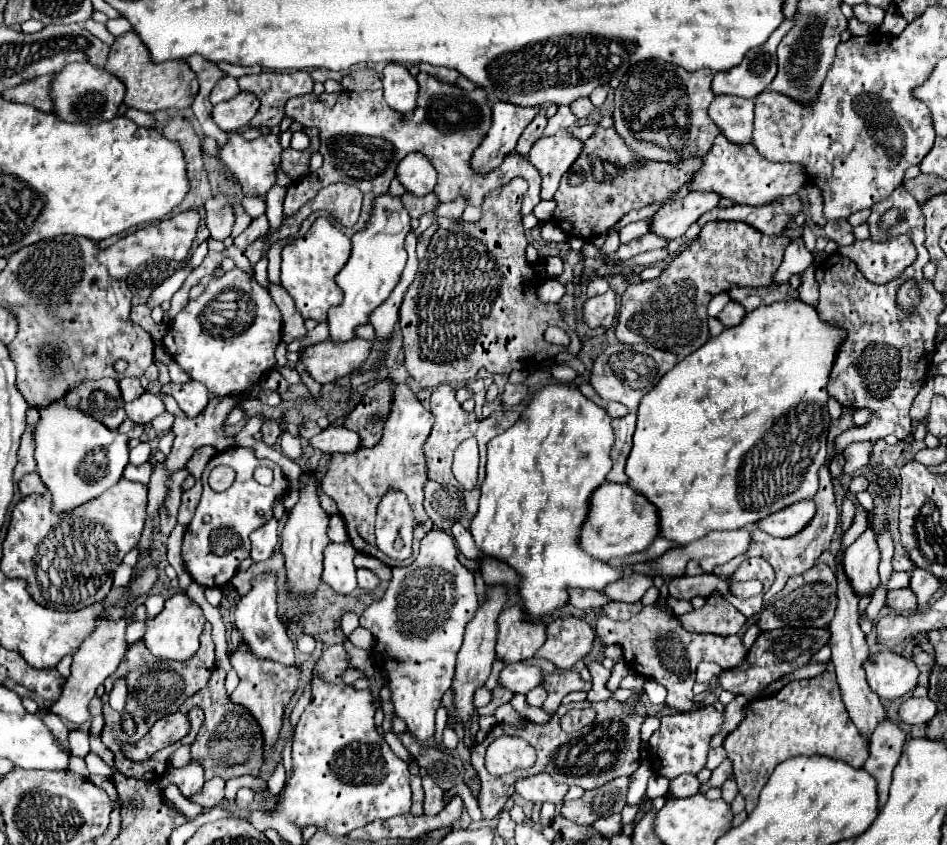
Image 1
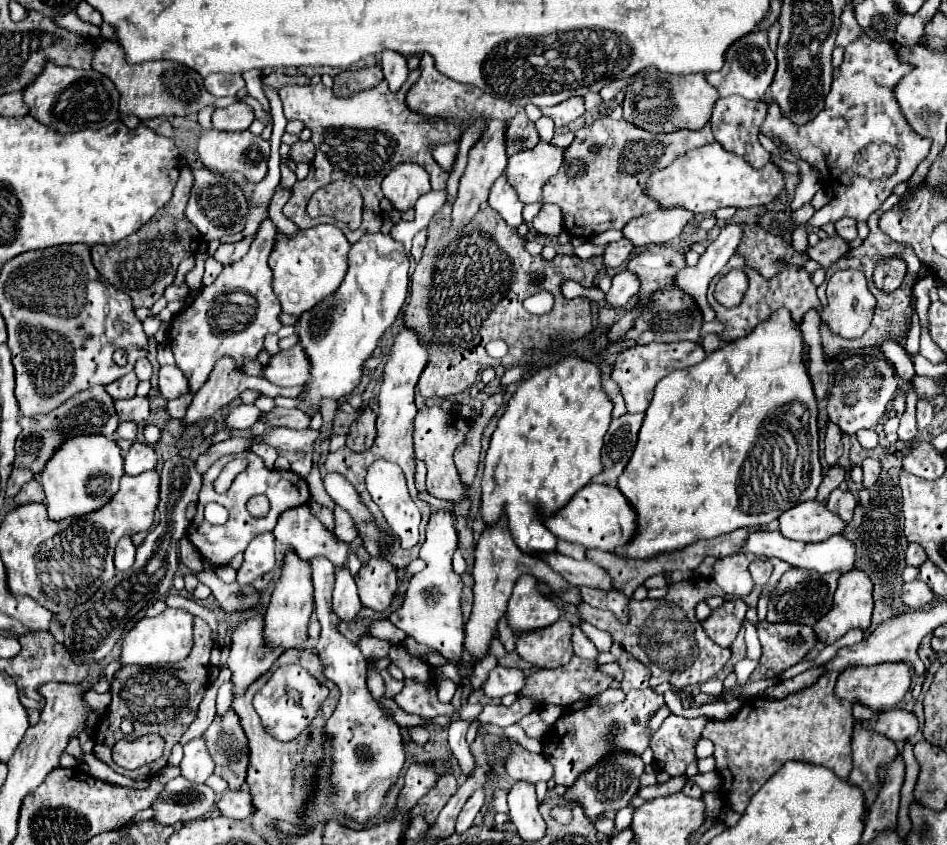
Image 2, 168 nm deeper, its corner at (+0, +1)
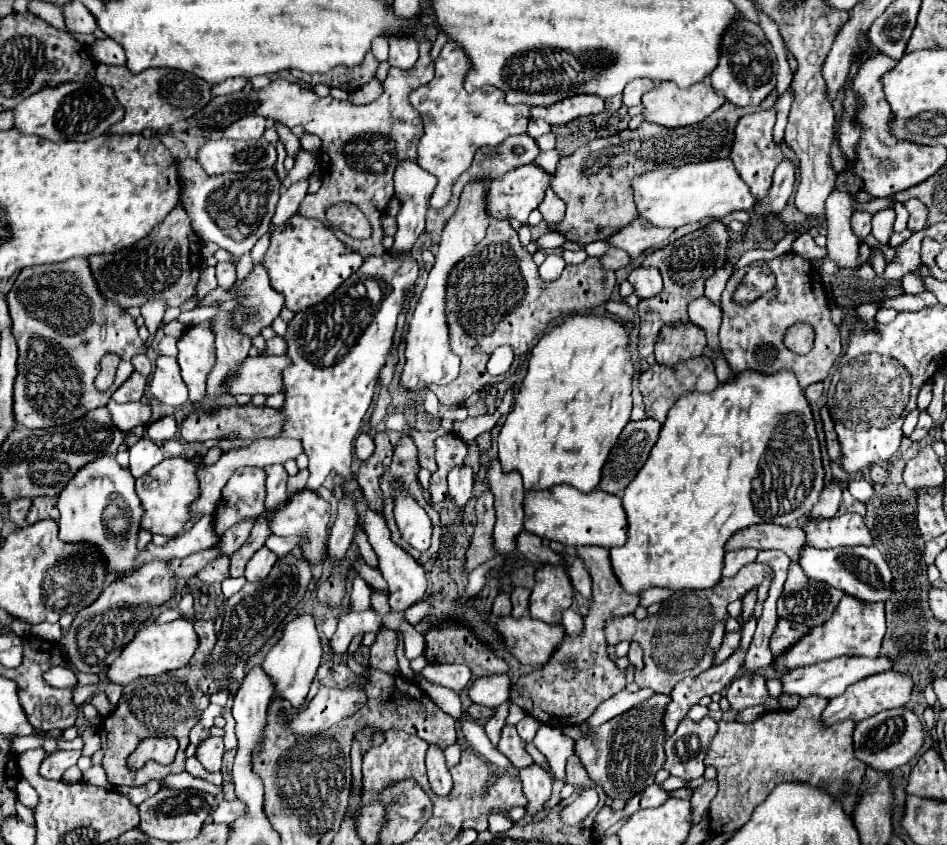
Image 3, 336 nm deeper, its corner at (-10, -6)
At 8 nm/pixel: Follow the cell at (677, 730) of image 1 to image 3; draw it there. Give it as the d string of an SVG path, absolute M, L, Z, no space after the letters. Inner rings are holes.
M705 715L699 723L683 719L675 735L665 741L667 759L663 763L663 769L685 781L701 777L705 771L703 757L715 733L717 733L717 723L709 715Z

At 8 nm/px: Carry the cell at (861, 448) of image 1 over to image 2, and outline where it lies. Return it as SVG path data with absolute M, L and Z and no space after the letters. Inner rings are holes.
M831 466L825 476L823 476L823 482L819 486L819 494L817 494L817 502L825 502L827 496L831 494L831 490L835 490L841 482L845 480L845 470L841 466Z

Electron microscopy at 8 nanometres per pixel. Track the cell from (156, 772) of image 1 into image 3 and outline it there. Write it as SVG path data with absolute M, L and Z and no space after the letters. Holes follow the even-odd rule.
M197 619L195 621L195 631L199 635L199 649L201 655L195 655L193 661L177 671L169 671L165 675L157 677L139 677L133 683L123 687L123 695L115 707L115 711L103 719L101 723L101 743L103 743L103 767L107 773L107 779L111 785L129 785L129 787L141 787L151 779L163 779L171 773L183 773L185 771L185 747L189 745L189 733L191 729L199 723L203 711L209 705L209 697L217 691L217 683L213 681L213 675L207 667L213 647L215 647L215 633L213 633L213 621ZM161 735L171 735L179 741L179 751L177 759L173 765L157 765L157 763L147 763L141 771L129 771L127 769L127 757L135 747L139 745L141 739L145 737L161 737Z

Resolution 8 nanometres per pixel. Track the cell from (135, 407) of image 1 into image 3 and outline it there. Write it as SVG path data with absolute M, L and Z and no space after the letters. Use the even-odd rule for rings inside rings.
M113 399L107 403L115 427L121 431L129 431L137 425L147 425L151 421L151 405L149 403L115 403Z

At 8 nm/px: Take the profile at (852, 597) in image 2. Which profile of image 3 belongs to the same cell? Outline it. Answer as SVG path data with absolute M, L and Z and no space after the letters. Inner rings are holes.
M843 595L839 607L835 609L833 617L825 621L819 627L813 627L809 635L803 637L801 643L793 645L789 653L783 653L781 657L775 659L775 669L795 669L795 667L805 667L817 661L827 661L833 657L841 655L865 655L865 657L877 657L881 649L881 641L885 635L885 611L883 603L865 603L857 597L847 597Z

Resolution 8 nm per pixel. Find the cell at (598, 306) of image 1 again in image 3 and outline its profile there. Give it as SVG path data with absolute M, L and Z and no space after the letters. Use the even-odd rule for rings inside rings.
M637 267L629 273L629 283L635 289L635 295L639 299L649 299L661 293L663 289L663 279L659 269L655 267Z

